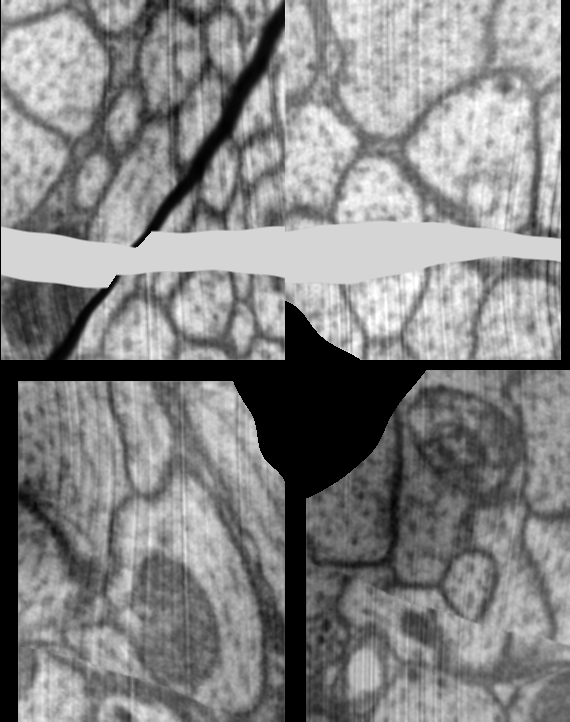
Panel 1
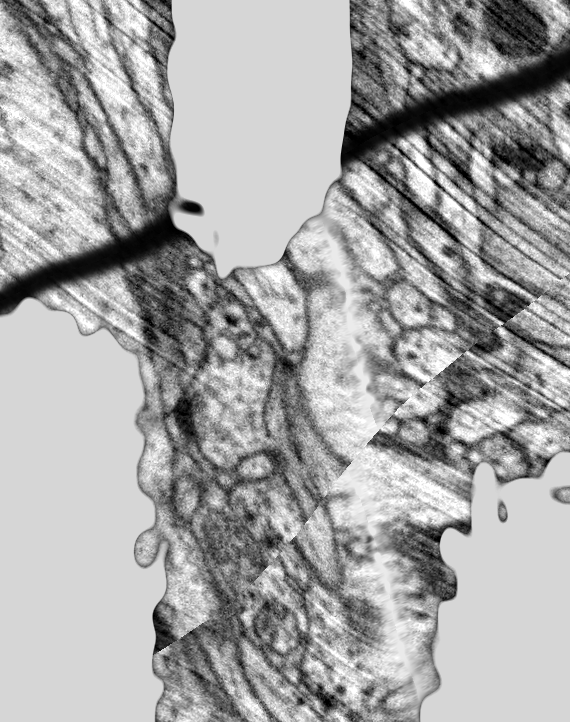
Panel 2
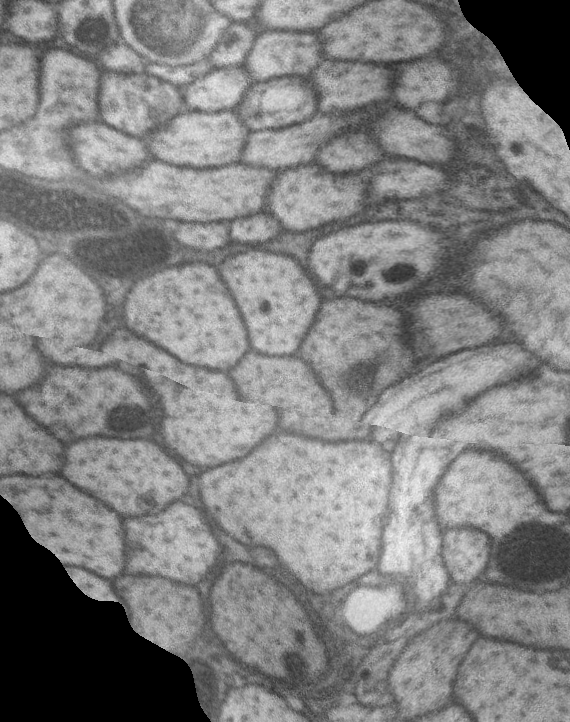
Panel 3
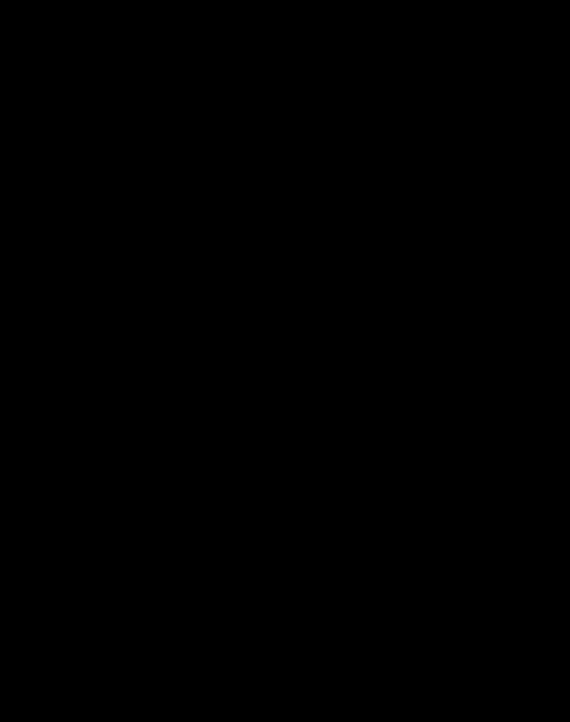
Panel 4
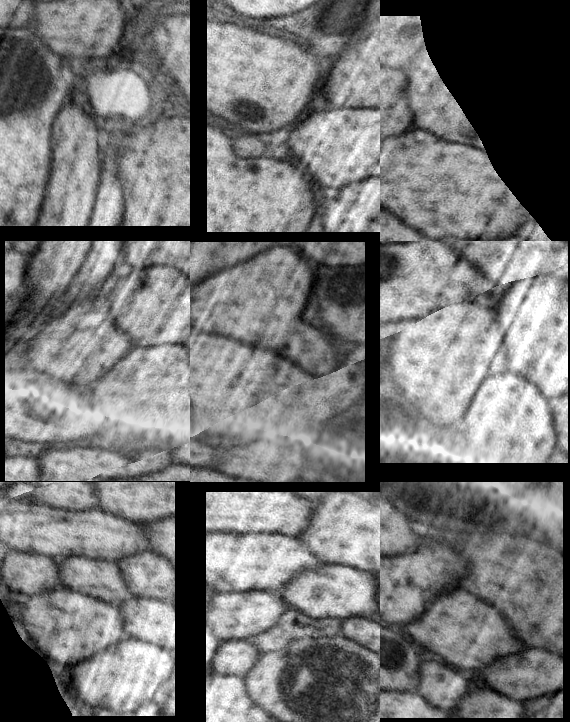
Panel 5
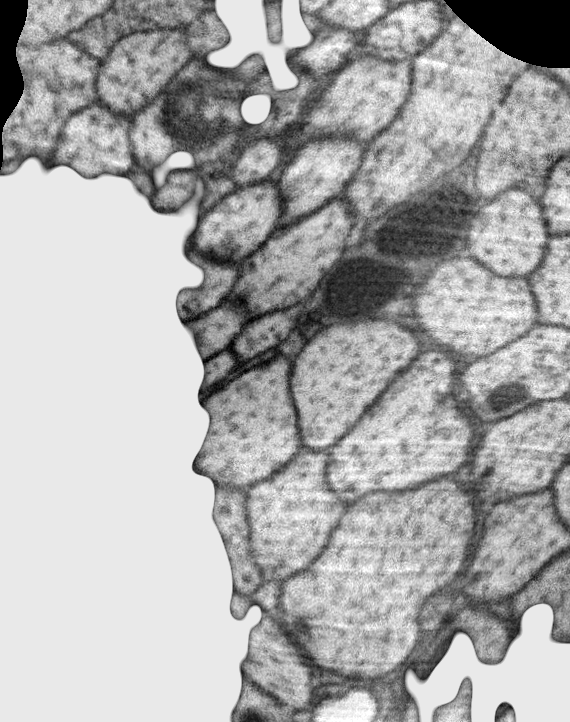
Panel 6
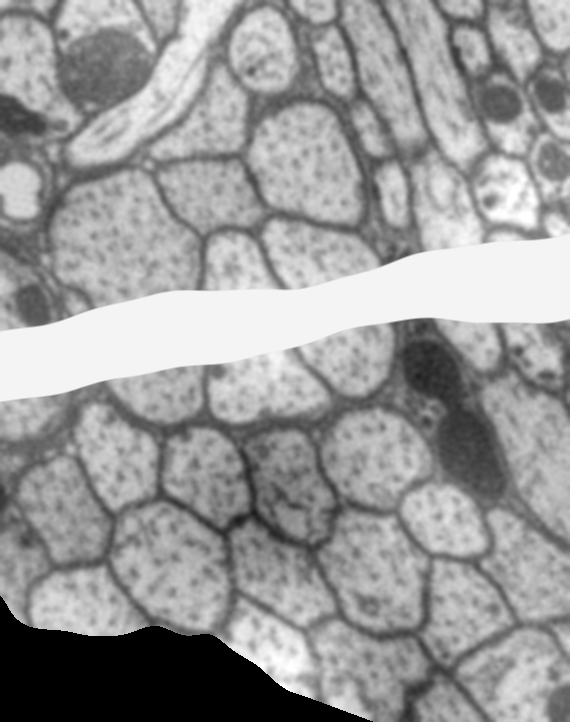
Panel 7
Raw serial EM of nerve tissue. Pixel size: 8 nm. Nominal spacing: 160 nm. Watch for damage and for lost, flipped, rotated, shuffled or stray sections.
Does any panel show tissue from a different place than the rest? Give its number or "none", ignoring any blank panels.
2

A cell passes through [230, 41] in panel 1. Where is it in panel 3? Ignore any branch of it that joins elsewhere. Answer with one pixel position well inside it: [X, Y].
[353, 151]

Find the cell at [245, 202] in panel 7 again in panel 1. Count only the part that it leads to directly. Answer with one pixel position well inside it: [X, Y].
[545, 47]

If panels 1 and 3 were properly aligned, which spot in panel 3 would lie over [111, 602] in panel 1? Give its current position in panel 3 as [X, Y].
[480, 348]

